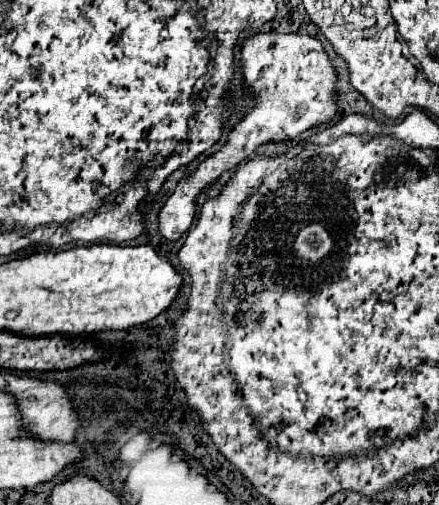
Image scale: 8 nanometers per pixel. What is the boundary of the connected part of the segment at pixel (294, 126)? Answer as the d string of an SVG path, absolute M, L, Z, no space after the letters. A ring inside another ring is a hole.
M259 33L249 37L243 45L243 75L245 83L249 83L255 95L257 107L235 125L219 153L203 161L193 175L185 177L183 183L177 185L169 197L169 203L165 203L161 209L159 231L169 241L179 241L181 235L191 227L197 197L205 187L213 185L223 175L223 171L229 171L251 157L257 147L265 143L293 141L303 131L329 123L337 113L337 69L333 67L323 43L315 37L293 33Z

